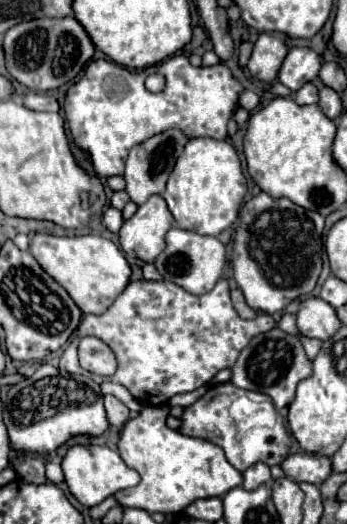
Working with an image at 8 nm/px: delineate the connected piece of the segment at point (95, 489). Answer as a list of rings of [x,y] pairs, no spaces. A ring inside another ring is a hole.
[[[73,446],[73,448],[69,448],[61,466],[63,466],[65,482],[71,490],[71,494],[87,508],[101,504],[107,496],[111,496],[123,488],[137,486],[141,480],[141,476],[123,462],[119,452],[111,450],[107,446],[89,446],[89,448]]]

